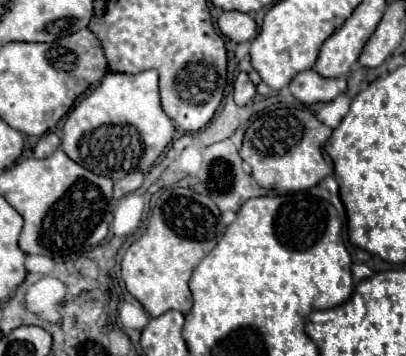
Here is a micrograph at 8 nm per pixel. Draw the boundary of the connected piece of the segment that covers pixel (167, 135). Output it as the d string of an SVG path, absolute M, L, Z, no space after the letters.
M146 70L136 76L108 72L102 82L68 112L60 148L86 170L120 180L132 170L146 172L170 144L172 136L174 122L160 106L156 70Z

